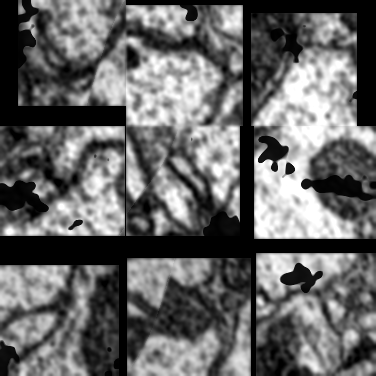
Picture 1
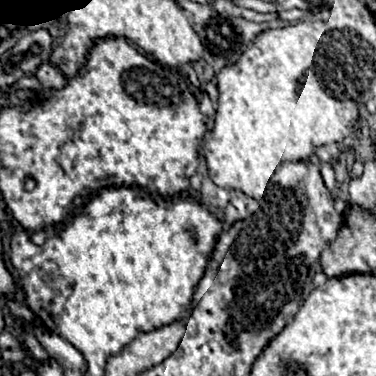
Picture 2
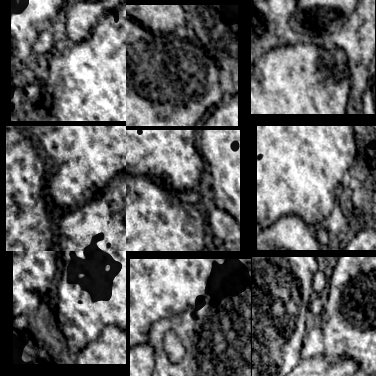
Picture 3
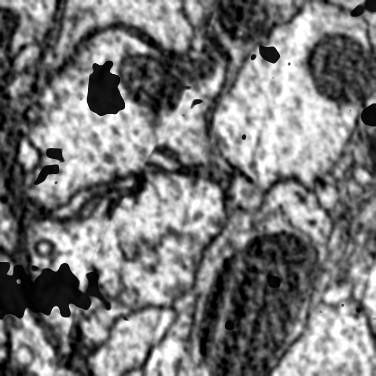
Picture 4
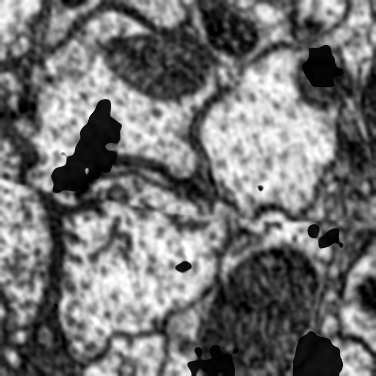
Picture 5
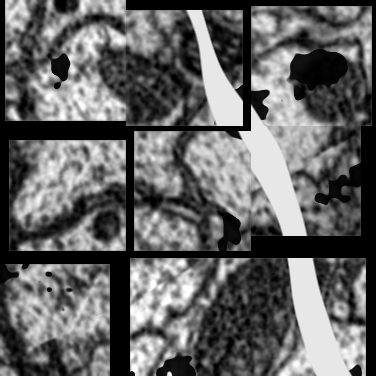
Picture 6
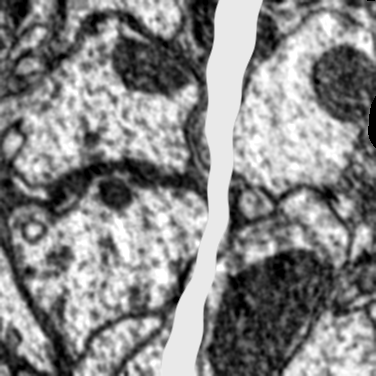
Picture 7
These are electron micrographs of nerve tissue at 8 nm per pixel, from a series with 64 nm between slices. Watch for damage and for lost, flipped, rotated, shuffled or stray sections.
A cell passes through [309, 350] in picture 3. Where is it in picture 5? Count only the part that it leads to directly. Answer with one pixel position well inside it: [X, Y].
[331, 326]

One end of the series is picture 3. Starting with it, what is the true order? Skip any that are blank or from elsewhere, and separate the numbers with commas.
3, 5, 6, 4, 7, 1, 2

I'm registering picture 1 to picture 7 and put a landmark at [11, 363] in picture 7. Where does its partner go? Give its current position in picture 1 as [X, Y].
[149, 210]

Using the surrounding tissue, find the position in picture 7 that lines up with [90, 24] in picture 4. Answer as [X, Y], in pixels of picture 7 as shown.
[89, 9]

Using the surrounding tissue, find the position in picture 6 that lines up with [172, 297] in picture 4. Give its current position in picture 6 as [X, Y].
[170, 317]

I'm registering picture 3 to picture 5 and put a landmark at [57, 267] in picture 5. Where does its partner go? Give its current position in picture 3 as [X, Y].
[57, 253]

